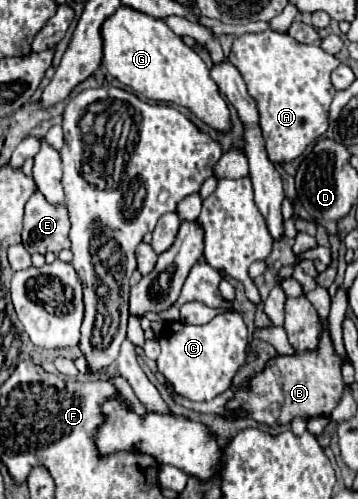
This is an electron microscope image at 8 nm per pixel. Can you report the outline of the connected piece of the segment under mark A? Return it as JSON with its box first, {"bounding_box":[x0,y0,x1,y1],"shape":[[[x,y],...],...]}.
{"bounding_box":[228,29,340,165],"shape":[[[270,29],[236,37],[228,61],[240,71],[248,85],[248,93],[258,103],[260,127],[272,163],[282,165],[294,161],[308,145],[314,145],[326,133],[328,107],[336,93],[330,83],[330,73],[340,65],[336,55],[316,45],[298,43],[286,33]]]}

